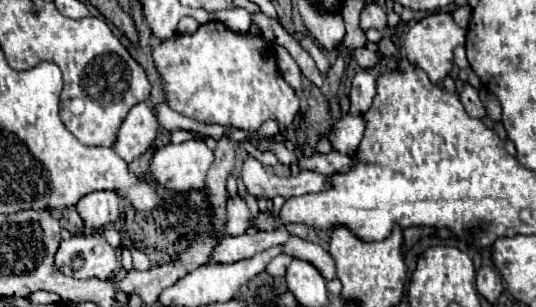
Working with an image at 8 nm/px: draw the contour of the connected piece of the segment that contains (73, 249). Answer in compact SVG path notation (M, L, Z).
M81 235L61 241L55 253L55 267L63 275L77 279L107 279L119 267L119 257L103 235Z

